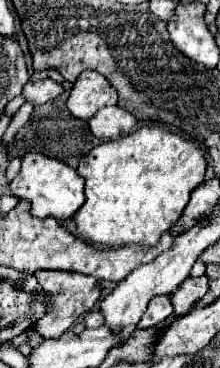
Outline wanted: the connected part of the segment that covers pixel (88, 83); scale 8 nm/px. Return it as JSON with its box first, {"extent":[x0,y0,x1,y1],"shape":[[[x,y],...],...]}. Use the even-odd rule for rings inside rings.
{"extent":[68,70,116,120],"shape":[[[94,70],[82,72],[68,96],[68,110],[80,120],[90,120],[100,108],[116,104],[116,90],[106,82],[106,78]]]}

